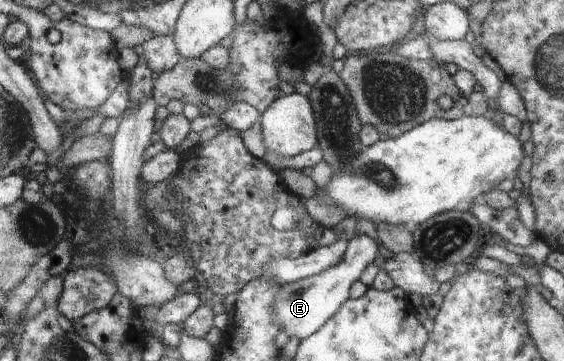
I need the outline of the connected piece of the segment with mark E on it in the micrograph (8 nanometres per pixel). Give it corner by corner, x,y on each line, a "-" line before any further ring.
365,234
357,235
350,241
337,266
331,266
321,274
290,283
282,283
281,292
276,294
274,303
277,324
281,324
281,331
287,332
291,338
297,336
299,340
319,331
347,302
353,282
360,280
363,270
375,261
379,252
378,246
379,243
375,239

